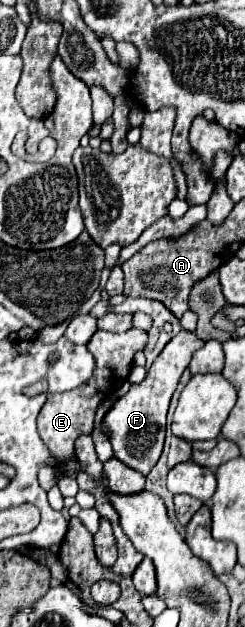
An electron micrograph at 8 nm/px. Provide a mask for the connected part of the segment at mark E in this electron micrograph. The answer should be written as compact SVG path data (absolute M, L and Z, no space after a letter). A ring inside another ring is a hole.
M130 329L124 333L96 331L92 335L92 339L88 341L88 351L96 359L96 369L92 377L86 381L86 385L76 387L74 391L50 395L38 415L38 433L42 441L48 445L50 453L54 453L56 457L70 457L70 453L74 453L74 441L82 433L92 433L98 405L128 379L134 353L144 351L146 343L148 343L148 333L140 329Z

